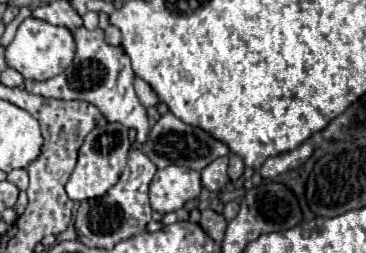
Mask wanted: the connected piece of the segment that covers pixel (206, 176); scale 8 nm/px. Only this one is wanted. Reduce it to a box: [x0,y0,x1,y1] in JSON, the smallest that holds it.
[201,157,229,191]

